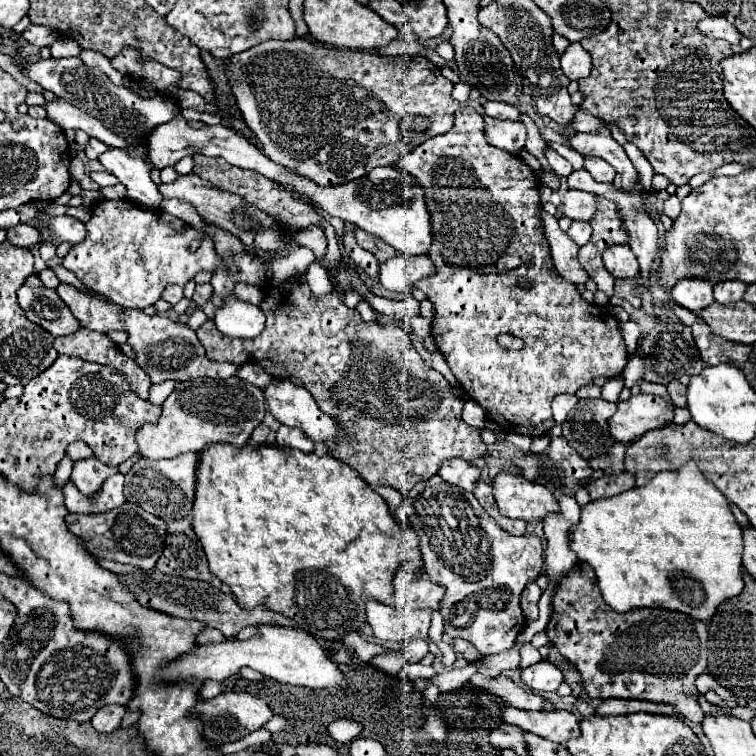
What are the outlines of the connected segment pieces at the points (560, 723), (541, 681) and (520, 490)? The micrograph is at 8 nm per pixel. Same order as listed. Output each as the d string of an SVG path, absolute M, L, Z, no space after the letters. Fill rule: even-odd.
M508 706L504 710L504 722L514 724L514 726L522 728L524 732L548 738L558 744L564 744L572 738L578 738L578 734L580 734L578 718L566 710L526 712L526 710L518 710L518 708Z
M540 660L534 666L522 670L522 682L532 692L556 692L564 682L564 674L548 660Z
M502 472L494 480L494 498L500 512L514 520L524 520L530 524L542 522L548 514L560 510L554 494L546 486L532 484L530 480Z

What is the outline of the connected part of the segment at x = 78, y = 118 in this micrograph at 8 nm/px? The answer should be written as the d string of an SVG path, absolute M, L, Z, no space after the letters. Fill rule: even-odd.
M50 100L46 102L46 112L48 112L48 118L58 124L62 130L68 130L68 128L74 128L74 130L84 130L88 136L94 136L98 138L100 142L104 142L106 146L118 146L118 148L124 148L128 146L128 140L118 136L114 130L106 128L100 120L88 116L86 112L82 112L80 108L72 106L70 102L66 100Z

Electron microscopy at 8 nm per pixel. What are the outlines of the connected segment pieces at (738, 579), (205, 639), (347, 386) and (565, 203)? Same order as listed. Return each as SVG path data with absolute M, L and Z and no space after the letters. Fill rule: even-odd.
M688 462L674 472L660 472L642 488L632 488L618 496L584 506L580 528L572 528L570 534L570 548L582 562L588 562L594 568L602 596L616 612L628 612L634 608L664 608L708 622L724 600L738 596L744 588L742 528L736 522L726 496L722 496L720 490L704 478L694 462ZM678 574L702 582L706 598L700 606L688 606L674 594L672 580Z
M210 626L202 628L202 632L196 636L196 644L208 644L208 642L222 642L224 636L220 630L214 630Z
M300 274L282 284L270 284L264 290L264 300L258 306L266 314L266 328L258 338L230 338L216 330L214 320L206 320L206 324L196 330L196 336L206 350L206 358L214 362L232 362L240 366L250 360L260 364L266 374L274 378L300 378L320 410L332 416L338 426L354 438L354 442L338 442L338 446L328 452L354 468L370 486L390 486L400 494L408 494L414 484L432 478L446 458L462 458L466 462L482 458L488 446L480 438L480 428L472 428L462 420L460 412L464 400L450 394L452 388L448 380L420 358L400 326L364 322L356 308L344 304L344 294L342 288L334 286L330 294L318 298L310 292L306 274ZM276 288L288 288L288 294L276 296Z
M568 190L562 198L562 210L572 220L590 220L596 212L596 196L582 190Z

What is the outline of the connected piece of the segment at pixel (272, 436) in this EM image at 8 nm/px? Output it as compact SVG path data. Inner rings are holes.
M262 424L262 426L256 426L254 428L254 432L252 432L252 438L250 438L252 442L256 442L256 444L266 444L266 446L272 446L274 444L274 440L276 440L276 432L272 432L266 424Z

